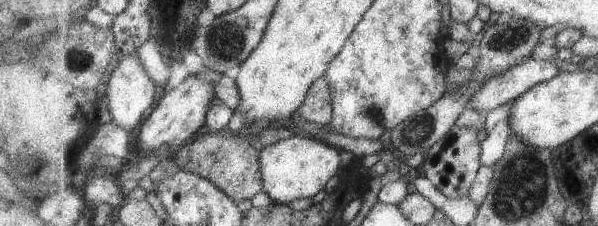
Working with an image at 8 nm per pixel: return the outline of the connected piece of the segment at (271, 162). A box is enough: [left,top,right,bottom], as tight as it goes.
[262,135,342,204]

